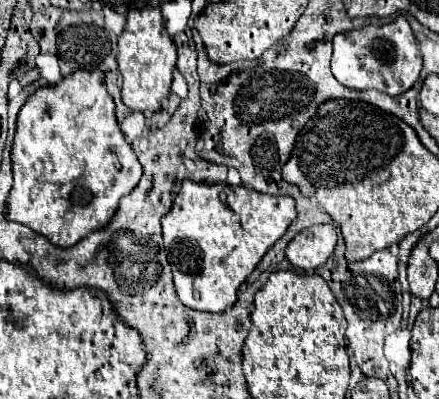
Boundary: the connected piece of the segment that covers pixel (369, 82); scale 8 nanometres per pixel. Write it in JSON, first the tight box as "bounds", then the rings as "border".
{"bounds":[333,16,423,96],"border":[[[403,16],[383,26],[365,26],[361,30],[341,32],[333,38],[333,76],[351,90],[379,90],[389,96],[399,96],[407,92],[423,68],[417,42],[413,38],[411,26]]]}

